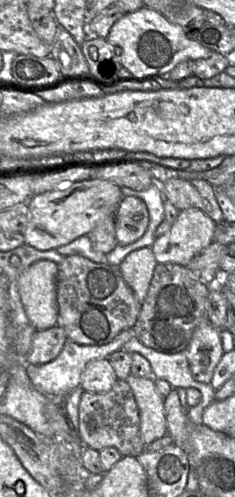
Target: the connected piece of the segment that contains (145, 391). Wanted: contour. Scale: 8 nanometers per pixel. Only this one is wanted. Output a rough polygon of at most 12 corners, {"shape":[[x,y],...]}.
{"shape":[[130,374],[145,445],[167,435],[154,378]]}

